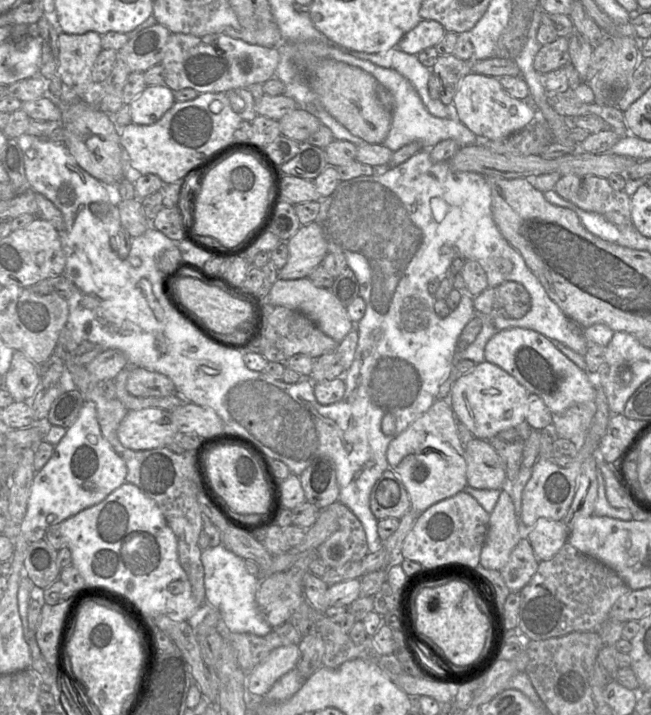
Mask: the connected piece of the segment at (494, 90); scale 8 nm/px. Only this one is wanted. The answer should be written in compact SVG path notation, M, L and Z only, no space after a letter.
M471 72L459 84L453 99L458 117L478 138L499 140L532 124L538 112L528 100L512 98L502 87L498 78Z

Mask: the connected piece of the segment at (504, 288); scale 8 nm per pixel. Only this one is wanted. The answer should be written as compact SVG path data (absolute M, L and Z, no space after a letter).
M506 281L496 287L488 287L473 298L476 312L491 318L518 319L531 308L531 297L527 289L515 281Z

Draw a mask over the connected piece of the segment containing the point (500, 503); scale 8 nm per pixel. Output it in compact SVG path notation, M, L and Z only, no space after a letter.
M501 490L490 514L488 532L480 554L480 565L486 569L501 570L520 539L525 528L518 522L509 493Z

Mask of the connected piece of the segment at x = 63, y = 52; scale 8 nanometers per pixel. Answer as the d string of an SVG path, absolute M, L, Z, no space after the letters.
M89 31L81 35L58 35L57 75L69 88L89 88L92 81L92 68L101 52L101 35Z

